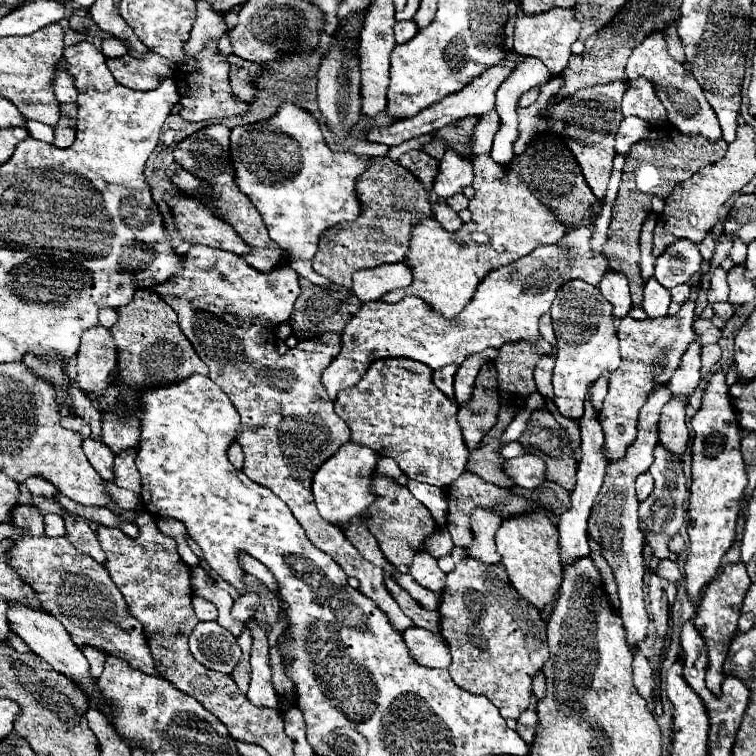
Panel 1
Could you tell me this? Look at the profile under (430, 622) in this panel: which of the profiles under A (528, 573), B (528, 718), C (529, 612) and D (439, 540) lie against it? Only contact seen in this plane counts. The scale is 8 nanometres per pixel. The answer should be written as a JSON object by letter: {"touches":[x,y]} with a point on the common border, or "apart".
{"A":"apart","B":"apart","C":{"touches":[439,619]},"D":"apart"}

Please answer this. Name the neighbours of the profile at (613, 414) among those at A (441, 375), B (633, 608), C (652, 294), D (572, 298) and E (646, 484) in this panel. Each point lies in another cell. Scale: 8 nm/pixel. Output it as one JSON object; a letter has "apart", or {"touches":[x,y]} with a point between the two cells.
{"A":"apart","B":{"touches":[637,422]},"C":{"touches":[657,317]},"D":{"touches":[618,349]},"E":"apart"}

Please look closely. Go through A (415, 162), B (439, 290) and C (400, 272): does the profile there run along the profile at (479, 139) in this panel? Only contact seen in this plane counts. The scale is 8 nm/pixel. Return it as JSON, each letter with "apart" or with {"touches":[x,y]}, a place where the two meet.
{"A":"apart","B":{"touches":[482,153]},"C":"apart"}

